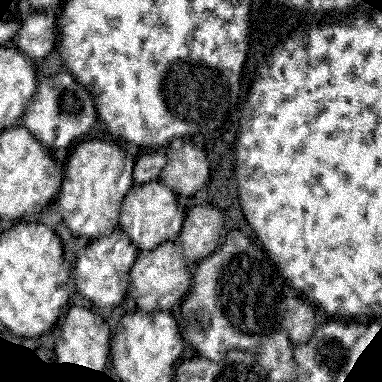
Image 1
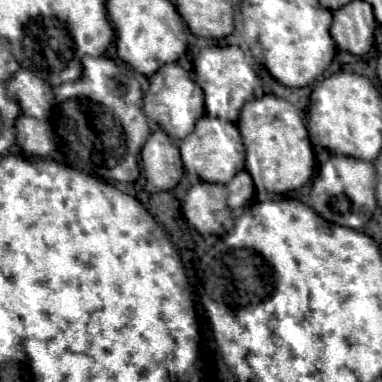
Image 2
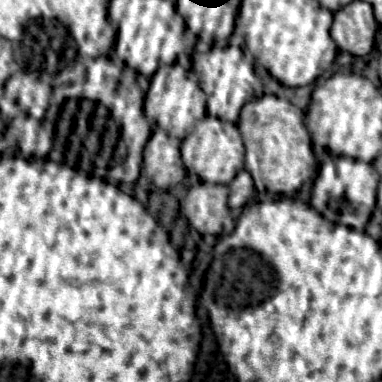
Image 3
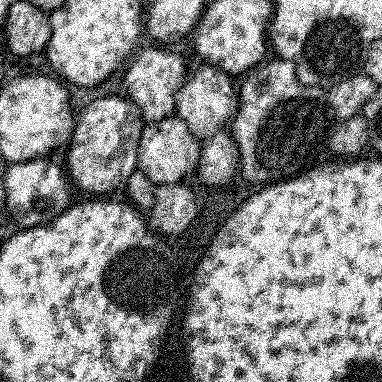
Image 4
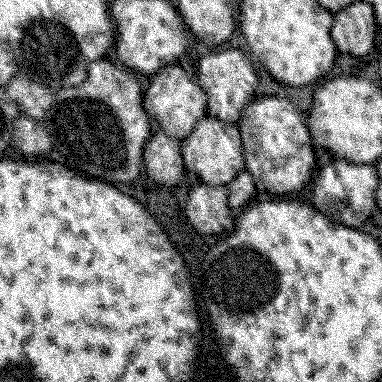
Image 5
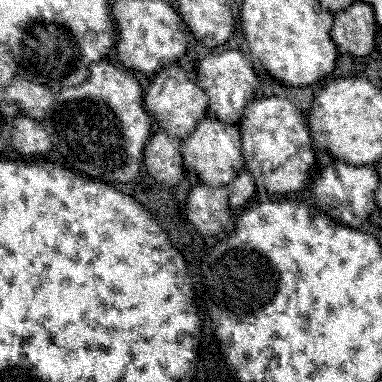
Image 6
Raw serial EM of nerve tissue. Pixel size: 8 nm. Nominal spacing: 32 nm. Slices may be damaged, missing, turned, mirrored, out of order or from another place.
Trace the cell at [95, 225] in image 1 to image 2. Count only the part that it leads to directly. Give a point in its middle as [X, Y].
[279, 157]

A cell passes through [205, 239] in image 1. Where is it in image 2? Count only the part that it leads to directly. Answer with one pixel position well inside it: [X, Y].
[163, 166]

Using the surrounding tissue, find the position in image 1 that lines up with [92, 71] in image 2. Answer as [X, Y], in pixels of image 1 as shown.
[214, 345]

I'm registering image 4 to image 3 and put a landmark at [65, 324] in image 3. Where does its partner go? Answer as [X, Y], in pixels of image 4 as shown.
[316, 324]

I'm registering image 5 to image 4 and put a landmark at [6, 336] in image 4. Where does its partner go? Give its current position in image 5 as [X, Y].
[375, 336]

